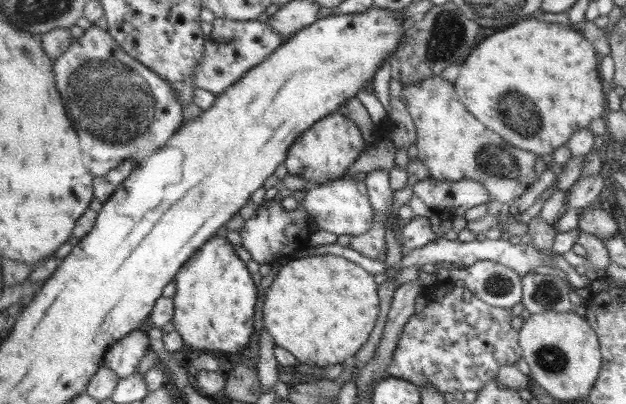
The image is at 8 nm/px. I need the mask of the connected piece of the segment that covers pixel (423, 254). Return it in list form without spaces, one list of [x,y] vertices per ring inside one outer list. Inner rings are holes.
[[[439,237],[437,240],[433,240],[431,244],[427,243],[419,248],[415,248],[412,251],[407,251],[405,256],[402,256],[401,261],[398,263],[397,270],[403,270],[404,268],[409,268],[412,266],[422,267],[425,264],[432,264],[433,266],[437,263],[455,263],[457,265],[465,265],[465,267],[471,266],[475,262],[481,260],[487,260],[491,262],[495,262],[510,268],[515,271],[517,275],[522,277],[523,275],[531,272],[535,272],[537,266],[550,266],[557,267],[566,272],[567,278],[572,286],[575,288],[585,288],[591,284],[591,280],[587,278],[585,275],[580,275],[575,271],[575,269],[566,262],[561,255],[557,256],[550,255],[547,257],[546,255],[540,254],[539,250],[533,246],[533,244],[528,243],[525,244],[519,240],[504,240],[499,238],[497,240],[485,239],[483,241],[480,240],[472,240],[471,242],[459,242],[458,240],[449,240],[444,237]]]

